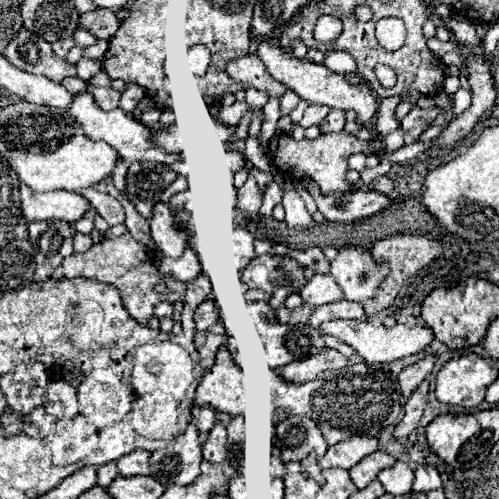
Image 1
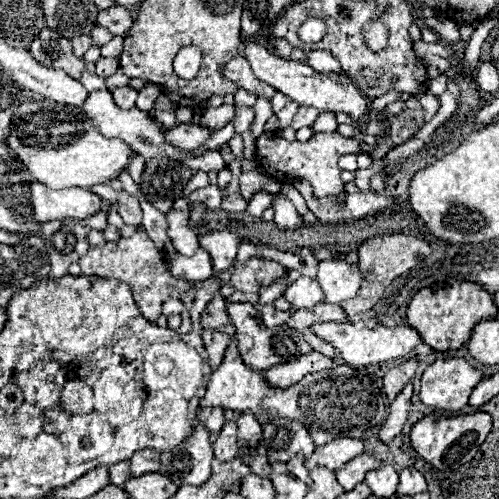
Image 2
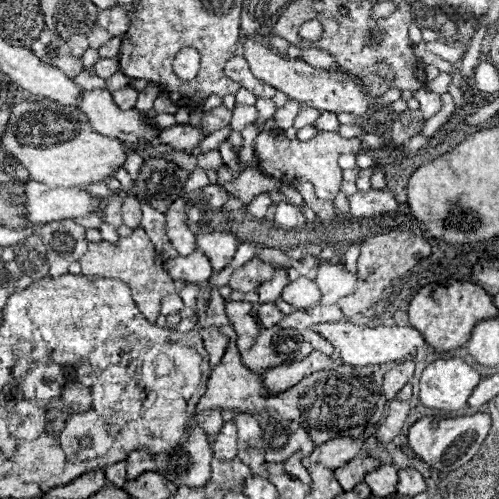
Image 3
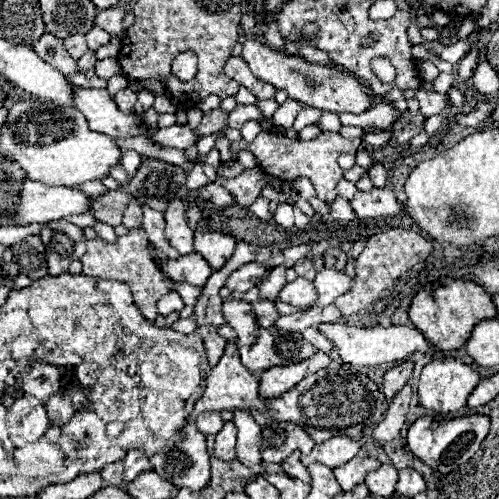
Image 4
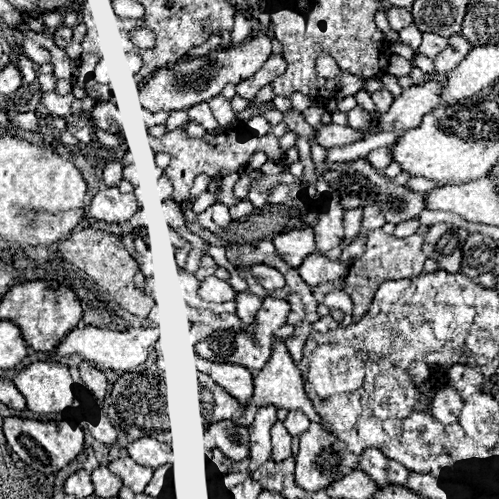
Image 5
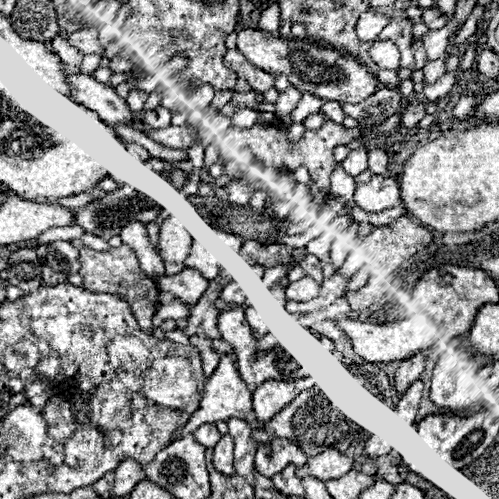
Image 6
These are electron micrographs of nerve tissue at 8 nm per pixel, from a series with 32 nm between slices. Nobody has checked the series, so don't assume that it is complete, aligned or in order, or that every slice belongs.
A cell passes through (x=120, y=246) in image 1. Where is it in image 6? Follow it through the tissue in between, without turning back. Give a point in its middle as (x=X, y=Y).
(x=117, y=271)

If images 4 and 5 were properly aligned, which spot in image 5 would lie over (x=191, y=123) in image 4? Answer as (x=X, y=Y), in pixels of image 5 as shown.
(x=316, y=121)

